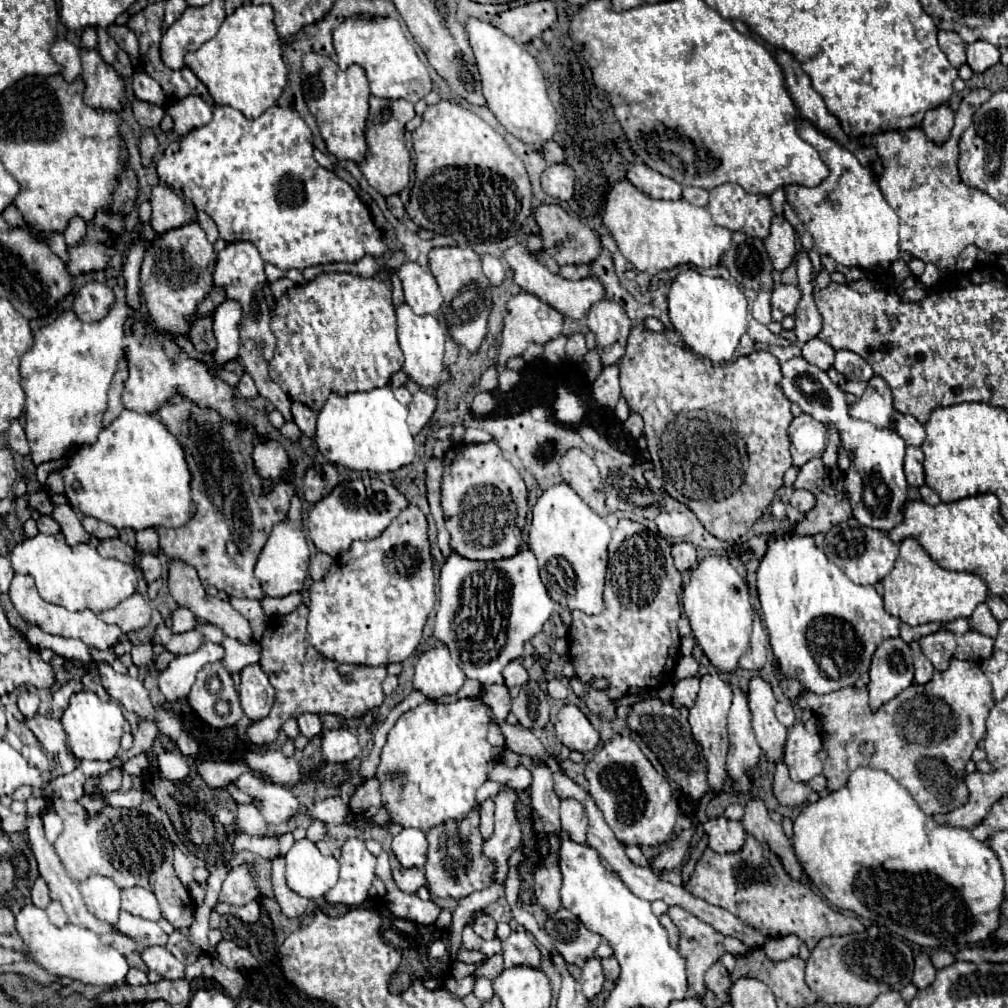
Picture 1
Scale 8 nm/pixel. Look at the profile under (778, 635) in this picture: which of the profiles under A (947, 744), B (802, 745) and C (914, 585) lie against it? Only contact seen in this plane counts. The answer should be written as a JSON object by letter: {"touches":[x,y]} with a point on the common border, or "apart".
{"A":{"touches":[805,684]},"B":"apart","C":{"touches":[889,611]}}

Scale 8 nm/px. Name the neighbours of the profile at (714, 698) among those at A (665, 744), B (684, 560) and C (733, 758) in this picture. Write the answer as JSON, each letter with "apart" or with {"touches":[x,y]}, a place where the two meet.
{"A":{"touches":[702,752]},"B":"apart","C":{"touches":[727,733]}}

